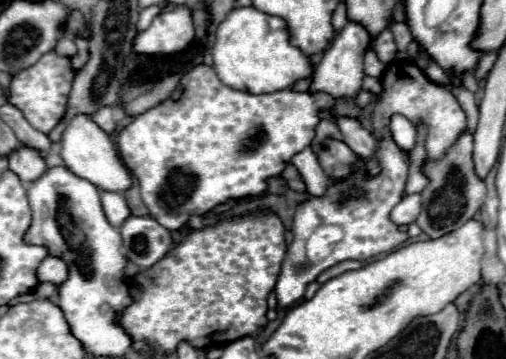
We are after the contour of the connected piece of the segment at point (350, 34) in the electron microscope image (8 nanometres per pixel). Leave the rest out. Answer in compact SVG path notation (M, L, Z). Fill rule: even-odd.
M348 21L346 27L340 31L340 35L336 35L332 45L326 49L320 65L314 69L314 83L312 83L310 91L326 91L326 93L338 97L338 103L332 109L336 115L360 117L360 109L354 107L354 97L362 89L362 79L364 79L362 61L364 61L364 53L368 49L368 45L370 45L368 31L360 23Z

